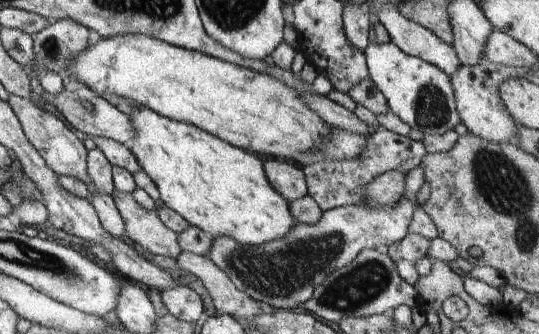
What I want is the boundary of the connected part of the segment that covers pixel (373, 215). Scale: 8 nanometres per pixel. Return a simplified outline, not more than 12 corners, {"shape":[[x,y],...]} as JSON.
{"shape":[[339,206],[317,224],[206,258],[251,299],[305,304],[361,250],[404,240],[417,206]]}

